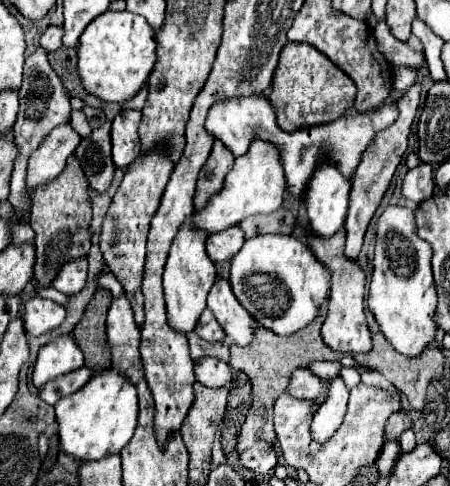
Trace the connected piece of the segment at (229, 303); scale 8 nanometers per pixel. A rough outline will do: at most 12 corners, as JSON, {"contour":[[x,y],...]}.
{"contour":[[217,277],[207,307],[227,341],[249,345],[253,317]]}

